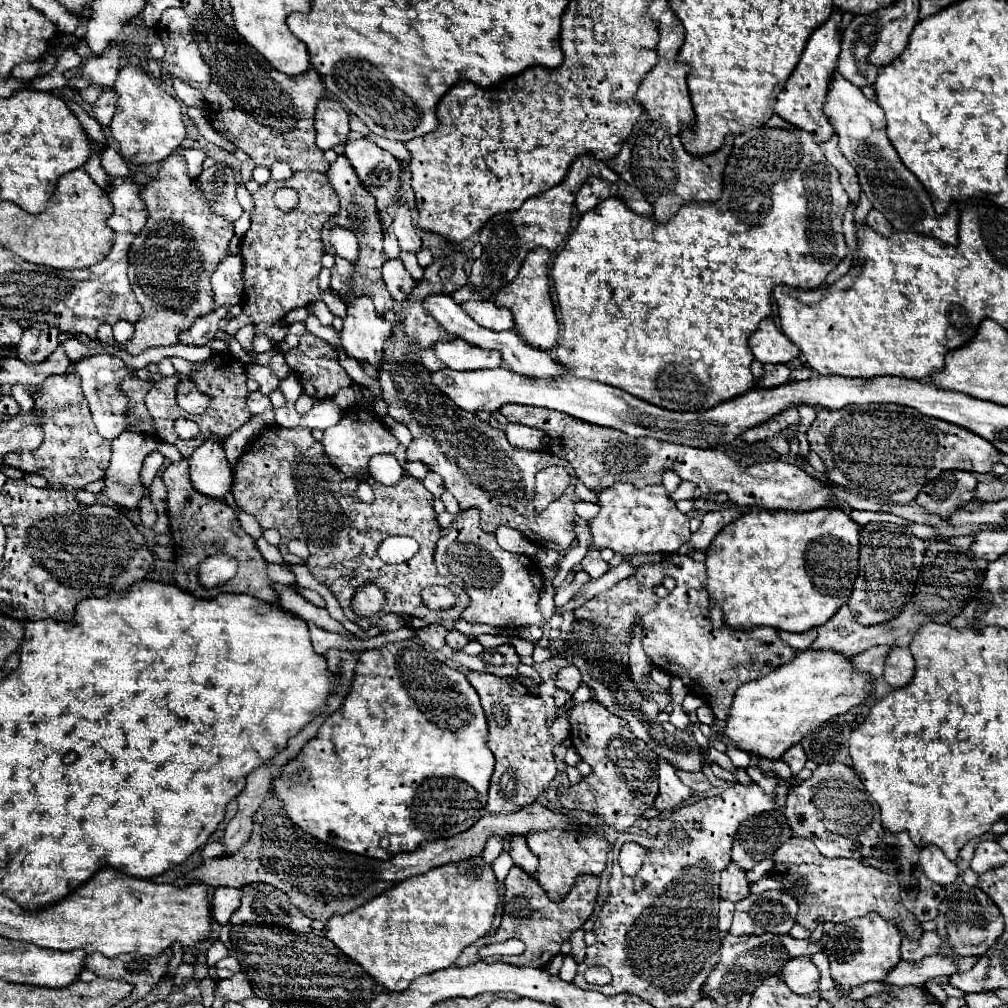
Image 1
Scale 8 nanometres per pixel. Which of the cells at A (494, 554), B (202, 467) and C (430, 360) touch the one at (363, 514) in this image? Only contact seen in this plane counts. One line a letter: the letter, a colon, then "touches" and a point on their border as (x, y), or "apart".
A: touches (433, 555)
B: touches (232, 477)
C: apart

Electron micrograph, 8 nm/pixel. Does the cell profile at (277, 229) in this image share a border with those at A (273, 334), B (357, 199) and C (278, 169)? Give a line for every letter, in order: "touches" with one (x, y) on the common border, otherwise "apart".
A: touches (272, 325)
B: touches (336, 193)
C: touches (282, 179)

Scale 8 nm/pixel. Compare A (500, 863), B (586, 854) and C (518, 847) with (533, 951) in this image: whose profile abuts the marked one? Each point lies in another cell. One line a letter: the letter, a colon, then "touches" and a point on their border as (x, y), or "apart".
A: touches (507, 874)
B: touches (570, 889)
C: touches (523, 871)

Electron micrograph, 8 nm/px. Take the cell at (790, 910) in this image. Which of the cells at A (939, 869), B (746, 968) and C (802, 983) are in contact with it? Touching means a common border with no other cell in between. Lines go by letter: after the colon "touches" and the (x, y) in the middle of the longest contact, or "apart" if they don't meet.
A: apart
B: touches (757, 935)
C: apart

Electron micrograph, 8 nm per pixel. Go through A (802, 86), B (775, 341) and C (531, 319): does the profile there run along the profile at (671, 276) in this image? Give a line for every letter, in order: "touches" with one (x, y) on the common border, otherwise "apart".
A: touches (797, 128)
B: touches (750, 336)
C: touches (549, 272)

